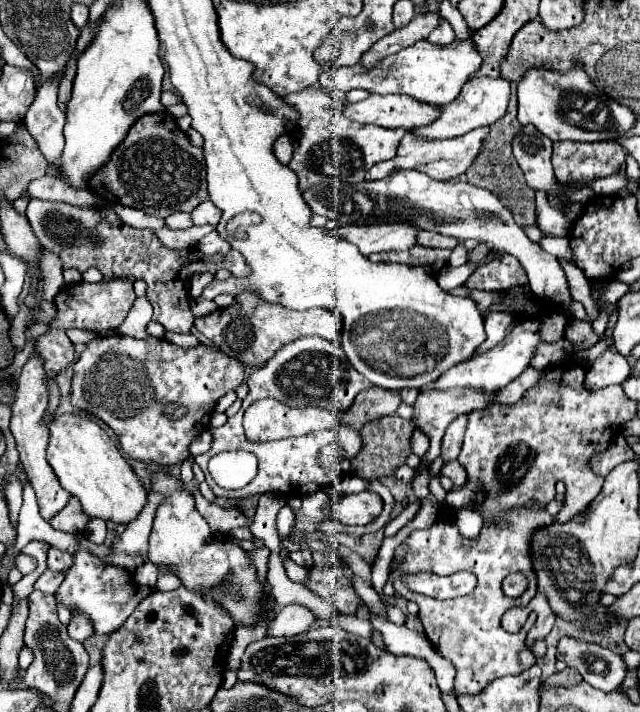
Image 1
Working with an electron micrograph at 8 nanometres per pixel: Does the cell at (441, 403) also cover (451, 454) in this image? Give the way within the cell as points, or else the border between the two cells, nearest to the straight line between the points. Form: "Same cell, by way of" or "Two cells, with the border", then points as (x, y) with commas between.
Two cells, with the border (441, 455), (442, 439), (449, 424), (457, 416), (468, 413)

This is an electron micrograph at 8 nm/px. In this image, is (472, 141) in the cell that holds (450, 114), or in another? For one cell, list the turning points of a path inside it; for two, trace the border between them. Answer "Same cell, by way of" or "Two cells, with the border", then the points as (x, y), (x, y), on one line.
Two cells, with the border (411, 131), (416, 139), (435, 141), (450, 140), (451, 138), (457, 138), (457, 136), (461, 137), (463, 134), (471, 132), (471, 130), (488, 127)

